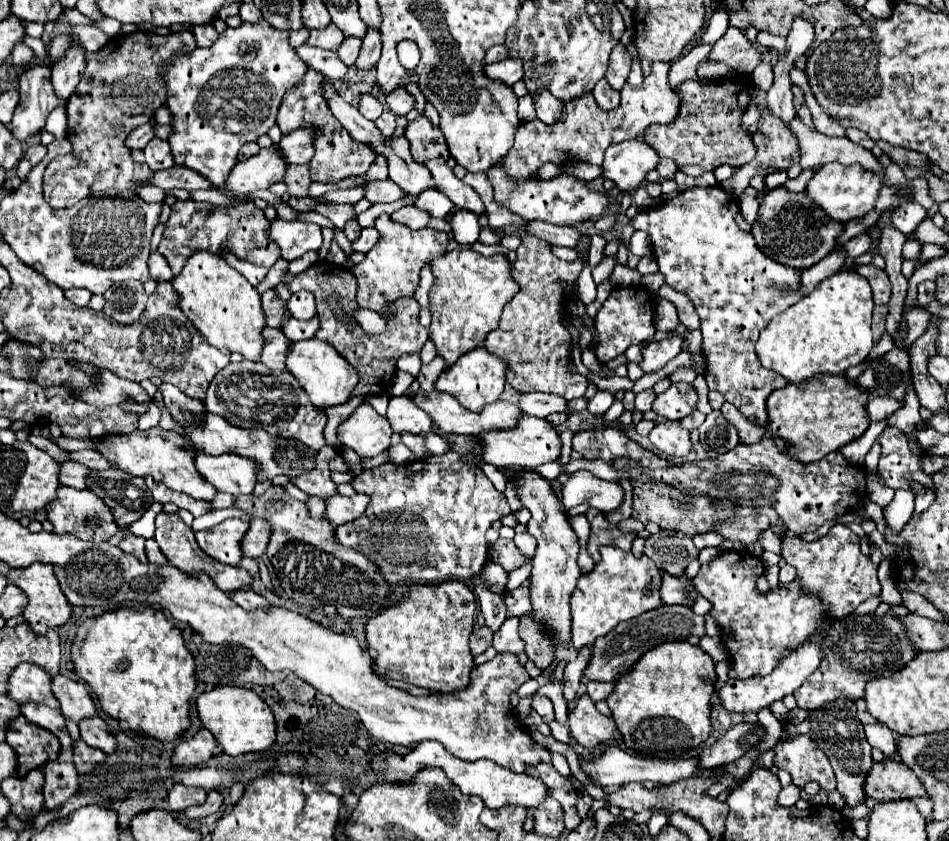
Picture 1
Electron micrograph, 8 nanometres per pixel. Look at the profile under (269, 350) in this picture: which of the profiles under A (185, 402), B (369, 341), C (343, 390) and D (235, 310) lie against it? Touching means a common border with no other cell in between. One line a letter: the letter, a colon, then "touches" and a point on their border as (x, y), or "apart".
A: apart
B: apart
C: touches (285, 355)
D: touches (262, 343)

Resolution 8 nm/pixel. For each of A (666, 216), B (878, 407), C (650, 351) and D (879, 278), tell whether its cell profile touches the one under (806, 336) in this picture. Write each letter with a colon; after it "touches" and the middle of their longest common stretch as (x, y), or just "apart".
A: touches (758, 339)
B: apart
C: apart
D: touches (868, 284)

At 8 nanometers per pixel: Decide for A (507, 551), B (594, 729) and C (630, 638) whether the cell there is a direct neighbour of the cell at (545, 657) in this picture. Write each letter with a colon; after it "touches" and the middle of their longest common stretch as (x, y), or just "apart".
A: apart
B: apart
C: apart

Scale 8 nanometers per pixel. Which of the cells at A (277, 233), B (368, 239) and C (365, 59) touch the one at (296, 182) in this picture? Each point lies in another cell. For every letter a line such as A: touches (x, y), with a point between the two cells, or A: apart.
A: apart
B: apart
C: apart

